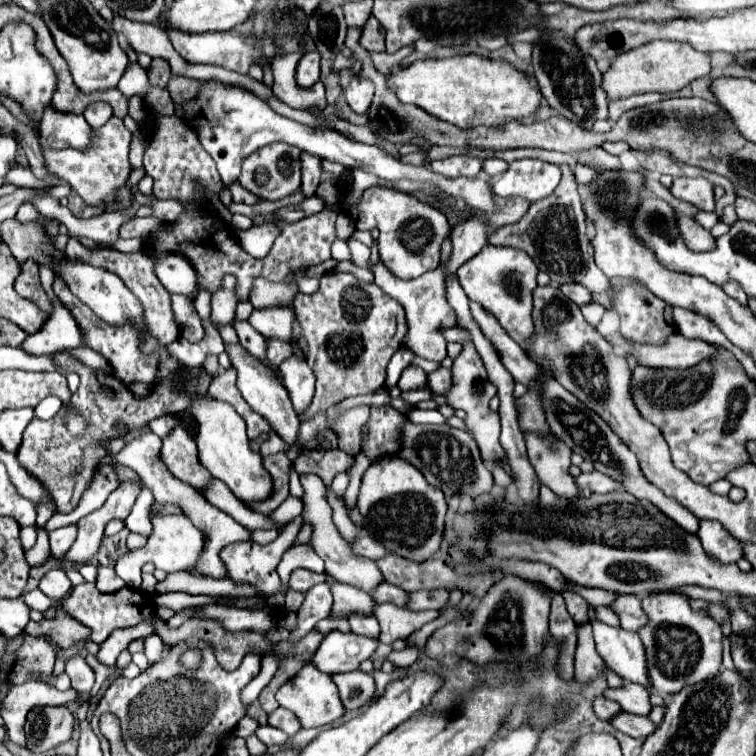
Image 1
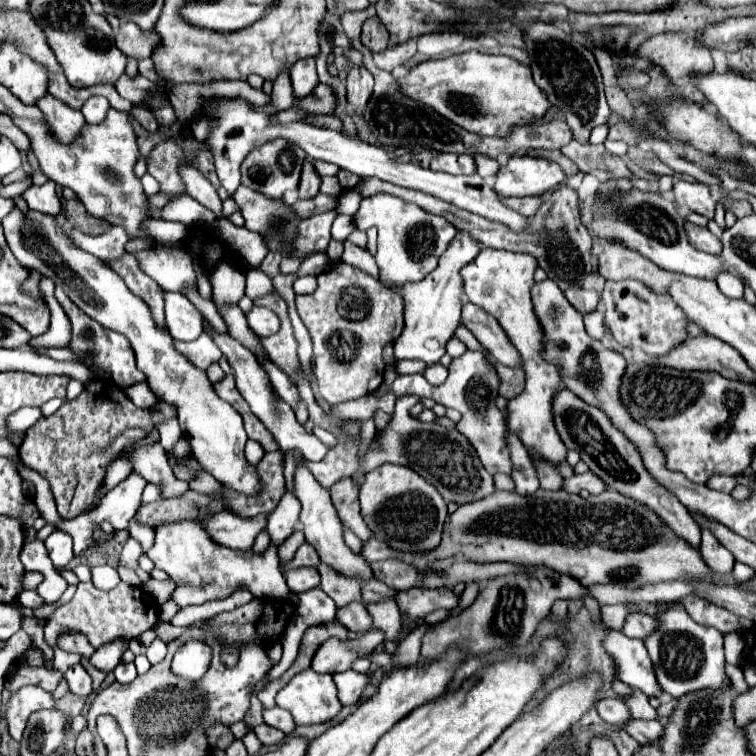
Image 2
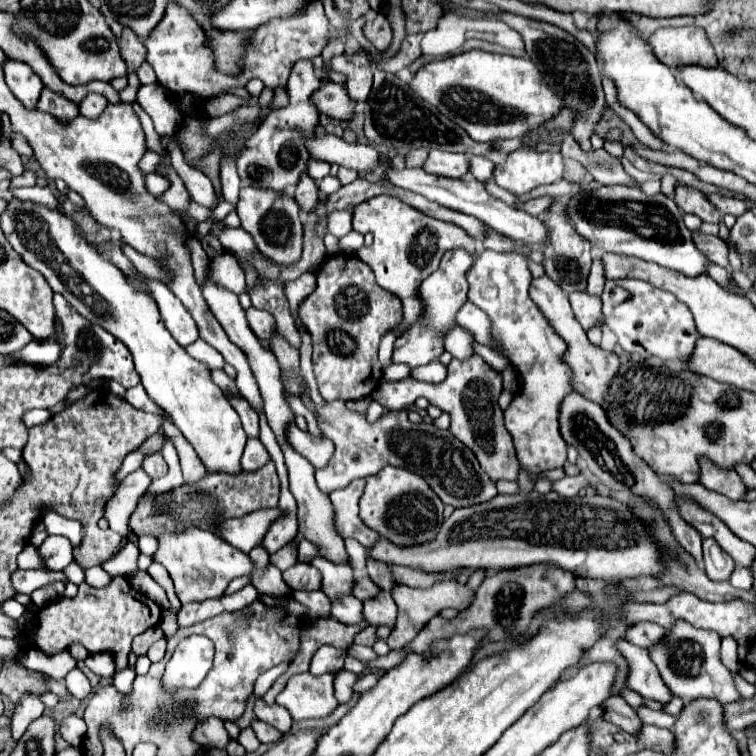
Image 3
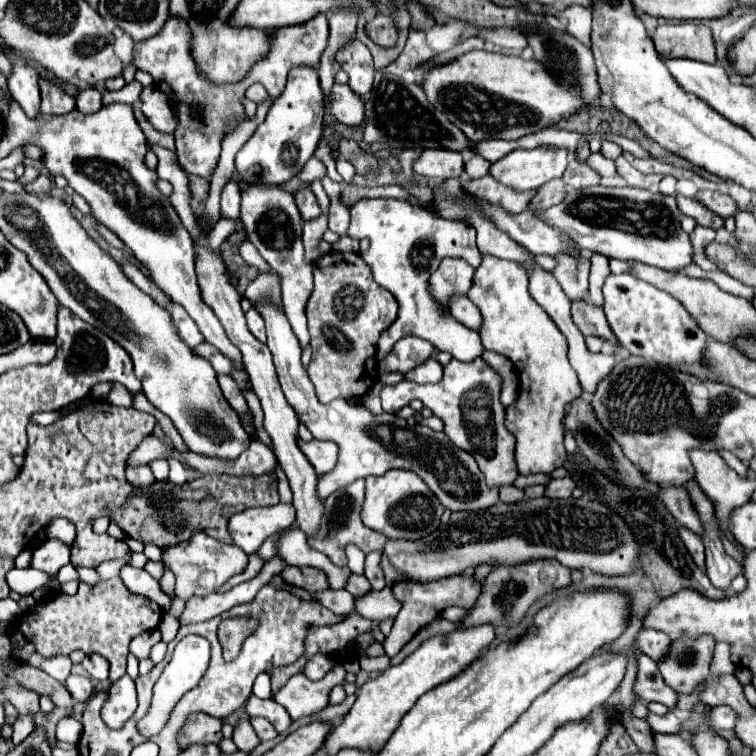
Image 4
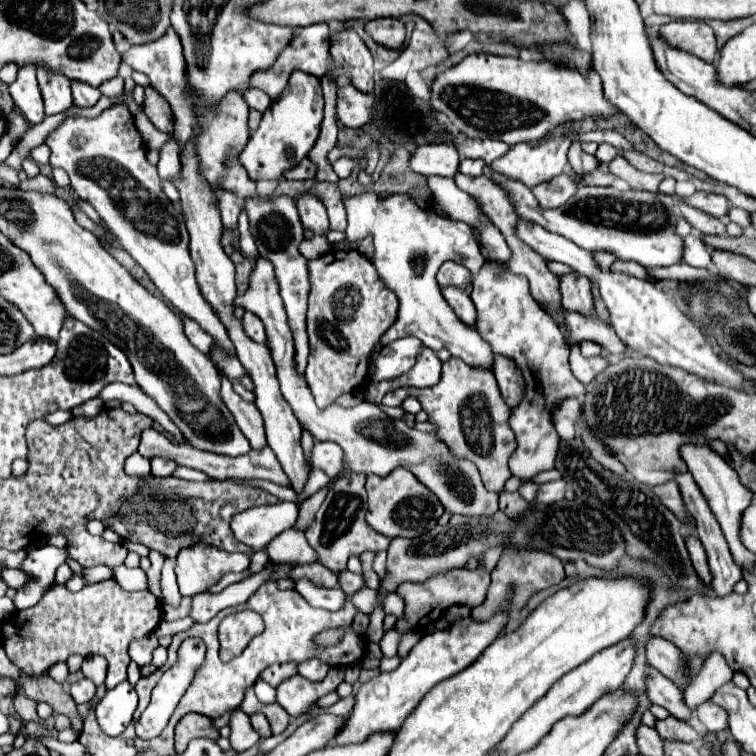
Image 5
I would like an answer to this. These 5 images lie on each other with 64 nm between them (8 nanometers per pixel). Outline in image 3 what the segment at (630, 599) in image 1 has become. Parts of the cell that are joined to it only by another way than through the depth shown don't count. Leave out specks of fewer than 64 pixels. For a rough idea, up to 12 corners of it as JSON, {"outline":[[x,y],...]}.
{"outline":[[636,622],[626,632],[626,640],[650,648],[662,636],[658,624]]}

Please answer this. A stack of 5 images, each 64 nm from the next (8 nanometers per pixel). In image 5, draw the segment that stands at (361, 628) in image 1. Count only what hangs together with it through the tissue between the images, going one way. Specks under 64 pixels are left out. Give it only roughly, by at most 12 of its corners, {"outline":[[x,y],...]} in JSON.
{"outline":[[310,580],[296,590],[312,606],[340,610],[348,600],[342,590],[326,590]]}

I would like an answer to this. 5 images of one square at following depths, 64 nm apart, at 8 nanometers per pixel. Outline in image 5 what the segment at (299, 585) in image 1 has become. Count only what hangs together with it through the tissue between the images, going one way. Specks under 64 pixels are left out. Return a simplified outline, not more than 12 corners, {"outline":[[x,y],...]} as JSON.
{"outline":[[304,564],[288,572],[290,580],[308,578],[316,586],[336,588],[338,578],[322,564]]}

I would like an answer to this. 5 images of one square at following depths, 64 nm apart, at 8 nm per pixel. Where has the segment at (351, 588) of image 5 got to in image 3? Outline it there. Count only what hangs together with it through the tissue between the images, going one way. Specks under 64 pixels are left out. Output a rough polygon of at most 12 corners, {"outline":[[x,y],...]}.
{"outline":[[368,576],[356,580],[354,596],[370,600],[380,594]]}

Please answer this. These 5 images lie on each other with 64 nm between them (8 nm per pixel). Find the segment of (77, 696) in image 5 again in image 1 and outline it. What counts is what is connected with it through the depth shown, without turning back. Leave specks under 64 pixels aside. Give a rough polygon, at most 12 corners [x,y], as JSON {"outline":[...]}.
{"outline":[[82,656],[66,662],[72,688],[88,694],[94,686],[94,670]]}

